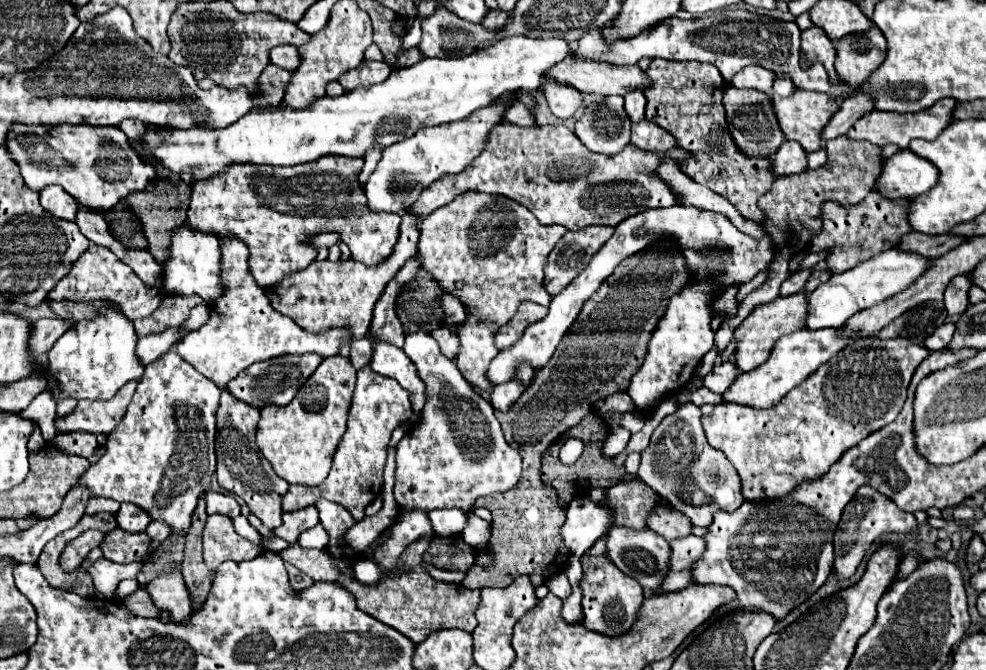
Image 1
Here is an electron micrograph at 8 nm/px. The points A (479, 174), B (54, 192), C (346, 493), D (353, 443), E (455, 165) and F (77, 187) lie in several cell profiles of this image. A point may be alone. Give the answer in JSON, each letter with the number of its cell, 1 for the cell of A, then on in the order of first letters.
{"A":1,"B":2,"C":3,"D":3,"E":4,"F":5}

